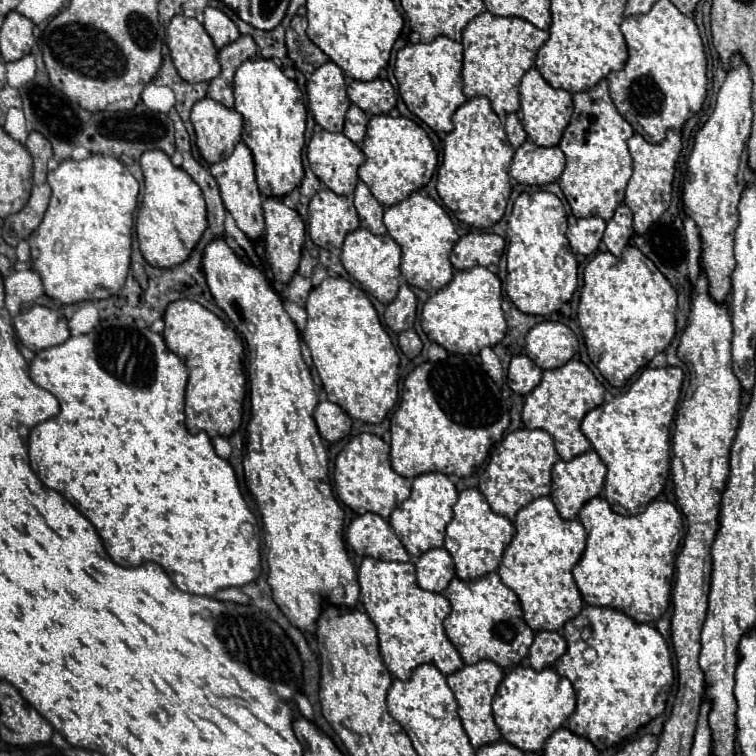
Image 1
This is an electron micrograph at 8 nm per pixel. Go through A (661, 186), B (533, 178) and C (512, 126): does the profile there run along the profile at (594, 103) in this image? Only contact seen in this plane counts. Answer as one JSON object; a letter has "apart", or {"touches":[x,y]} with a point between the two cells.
{"A":{"touches":[632,166]},"B":{"touches":[565,161]},"C":"apart"}

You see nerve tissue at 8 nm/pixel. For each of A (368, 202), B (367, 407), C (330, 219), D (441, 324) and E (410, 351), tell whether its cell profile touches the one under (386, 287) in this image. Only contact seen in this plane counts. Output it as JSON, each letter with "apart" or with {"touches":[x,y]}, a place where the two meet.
{"A":{"touches":[372,232]},"B":{"touches":[361,287]},"C":{"touches":[346,236]},"D":"apart","E":"apart"}

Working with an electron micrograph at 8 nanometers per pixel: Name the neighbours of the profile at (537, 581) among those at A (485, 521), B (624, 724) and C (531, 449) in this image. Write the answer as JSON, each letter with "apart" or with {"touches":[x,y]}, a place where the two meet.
{"A":{"touches":[507,546]},"B":{"touches":[572,618]},"C":{"touches":[528,504]}}

